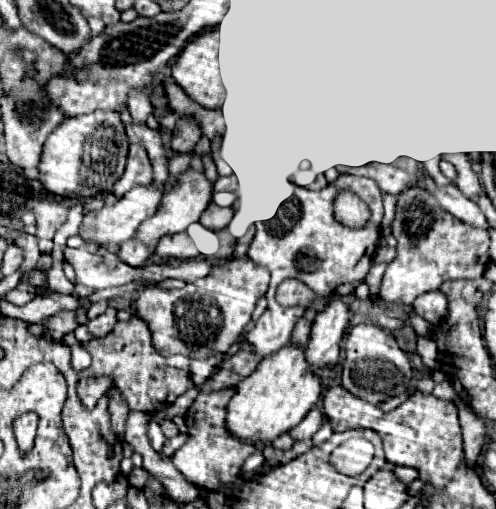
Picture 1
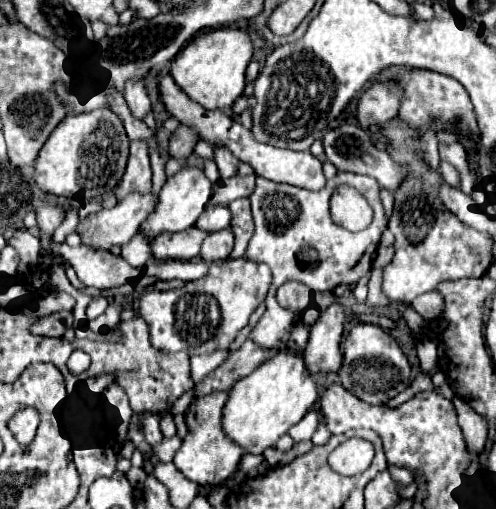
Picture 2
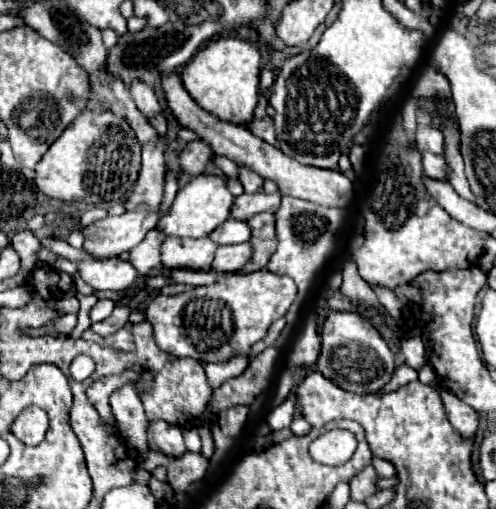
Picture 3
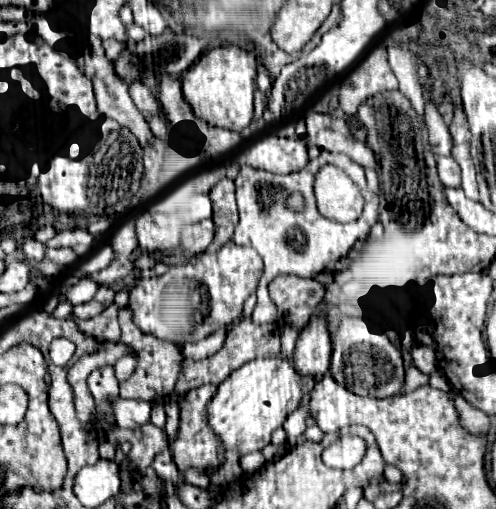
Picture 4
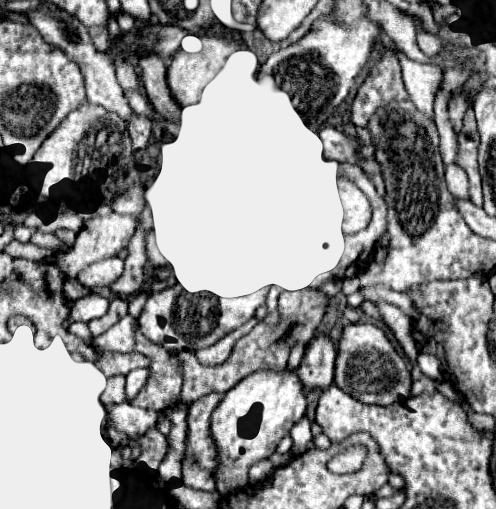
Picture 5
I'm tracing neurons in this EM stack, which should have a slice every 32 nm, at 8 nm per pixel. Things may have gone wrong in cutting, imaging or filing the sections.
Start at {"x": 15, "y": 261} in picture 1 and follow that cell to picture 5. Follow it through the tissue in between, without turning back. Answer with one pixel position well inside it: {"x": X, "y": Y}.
{"x": 3, "y": 265}

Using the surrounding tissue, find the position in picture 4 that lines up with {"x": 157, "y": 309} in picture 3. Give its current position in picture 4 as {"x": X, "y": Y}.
{"x": 140, "y": 293}

